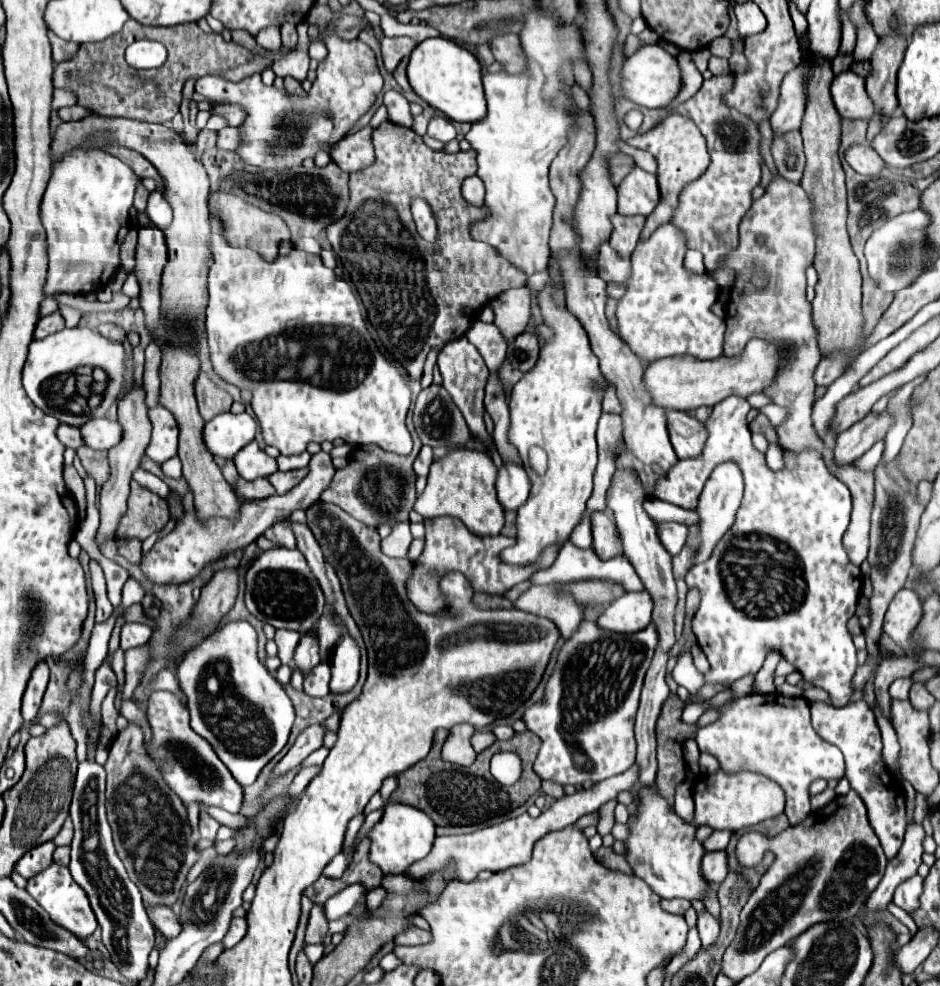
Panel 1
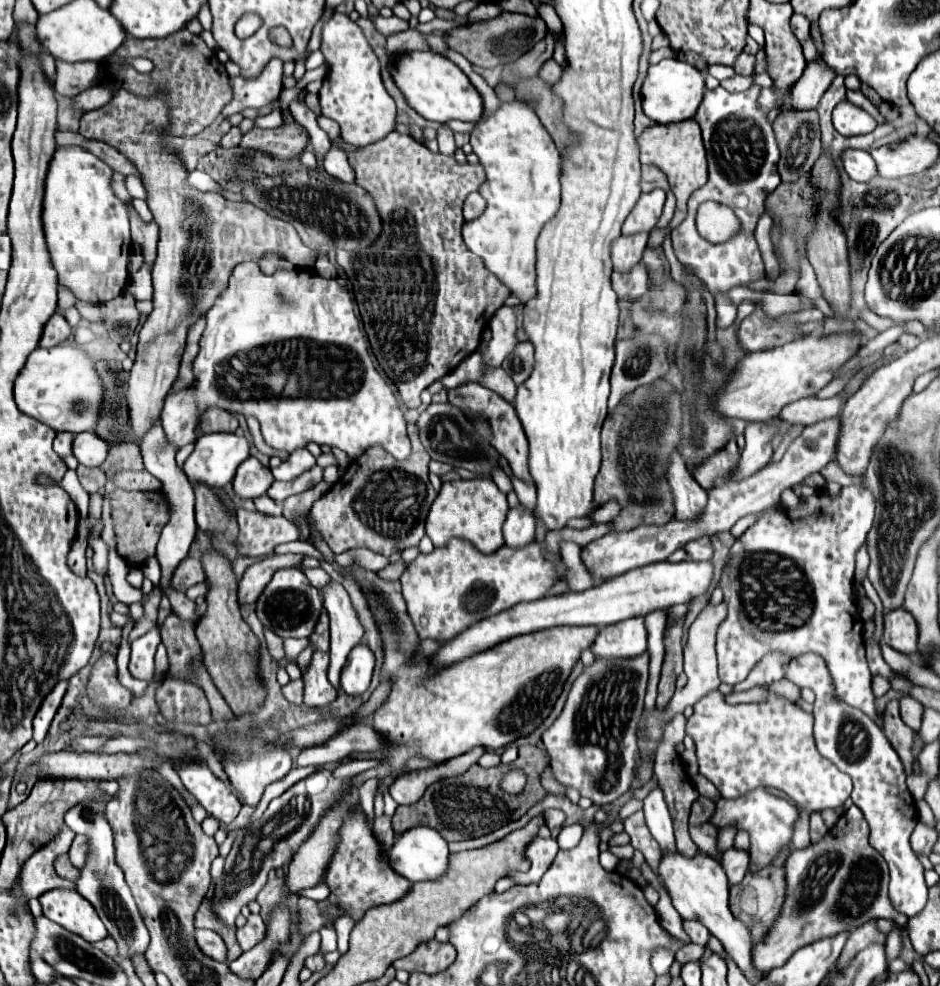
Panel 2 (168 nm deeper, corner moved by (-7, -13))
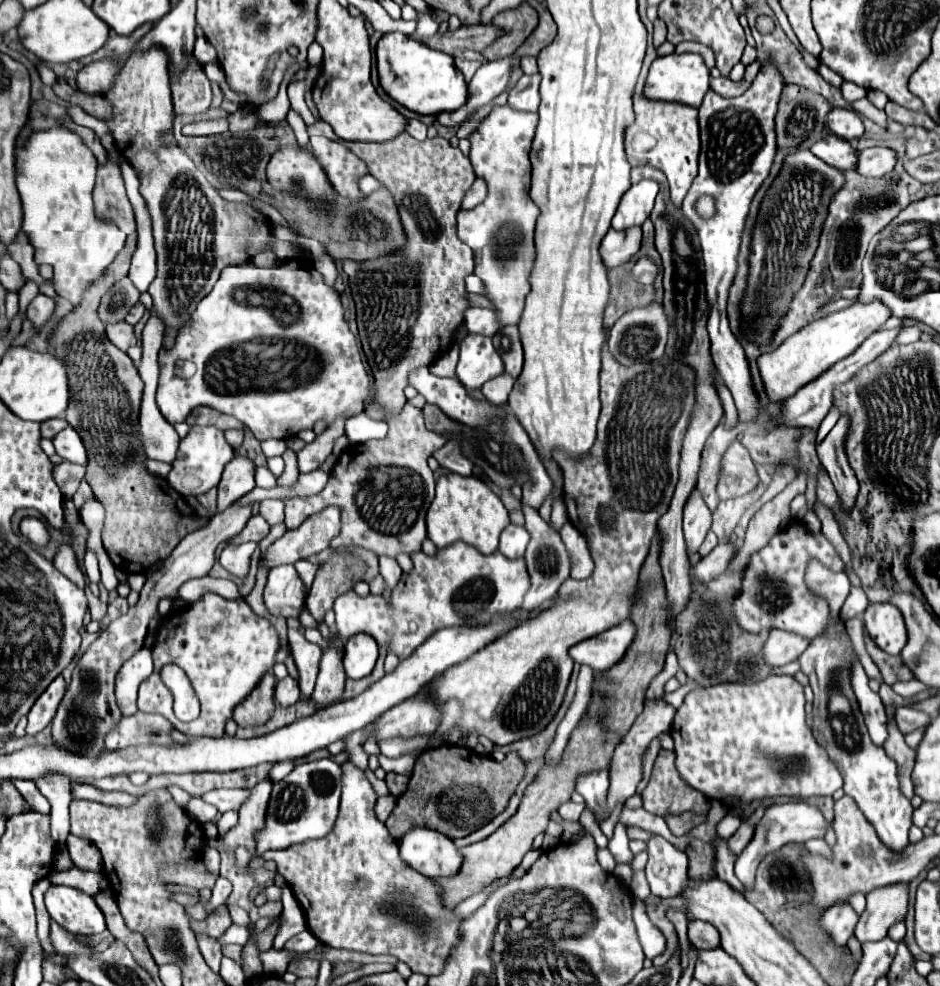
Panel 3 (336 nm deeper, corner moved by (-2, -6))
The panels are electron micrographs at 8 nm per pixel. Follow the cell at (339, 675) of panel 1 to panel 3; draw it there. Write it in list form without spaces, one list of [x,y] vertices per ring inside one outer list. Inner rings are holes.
[[[355,634],[345,642],[343,668],[347,678],[359,680],[371,674],[377,662],[377,642],[369,634]]]

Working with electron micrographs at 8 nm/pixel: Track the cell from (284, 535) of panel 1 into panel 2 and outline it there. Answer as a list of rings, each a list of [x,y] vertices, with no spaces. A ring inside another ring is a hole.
[[[238,509],[238,541],[236,541],[236,549],[242,557],[266,557],[274,553],[274,547],[280,543],[288,543],[288,541],[298,541],[298,527],[292,525],[288,519],[284,517],[270,517],[270,515],[262,515],[258,511],[250,513],[244,509]]]

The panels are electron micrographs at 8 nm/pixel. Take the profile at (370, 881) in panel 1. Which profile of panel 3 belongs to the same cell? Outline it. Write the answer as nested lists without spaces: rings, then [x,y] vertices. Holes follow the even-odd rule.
[[[385,796],[385,798],[377,798],[377,806],[375,806],[375,814],[377,814],[377,818],[381,820],[381,822],[385,822],[387,818],[389,818],[389,814],[391,814],[391,810],[393,810],[393,806],[395,806],[395,796]]]

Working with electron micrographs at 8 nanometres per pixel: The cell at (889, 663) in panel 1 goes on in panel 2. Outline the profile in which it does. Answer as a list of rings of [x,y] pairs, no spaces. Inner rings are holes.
[[[890,701],[886,705],[884,727],[882,729],[884,729],[890,745],[898,753],[906,775],[912,775],[912,761],[914,761],[914,757],[912,757],[912,741],[914,741],[914,731],[900,719],[898,701]]]

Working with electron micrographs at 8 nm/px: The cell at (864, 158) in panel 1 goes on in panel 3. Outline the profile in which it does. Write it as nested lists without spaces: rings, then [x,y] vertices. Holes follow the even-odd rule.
[[[827,136],[811,146],[811,152],[817,154],[823,162],[829,166],[845,172],[845,170],[855,170],[857,168],[857,150],[845,142],[843,138],[837,136]]]

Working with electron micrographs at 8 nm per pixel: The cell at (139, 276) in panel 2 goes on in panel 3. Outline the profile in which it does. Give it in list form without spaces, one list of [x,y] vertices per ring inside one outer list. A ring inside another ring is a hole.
[[[121,158],[121,160],[123,160],[123,164],[121,164],[123,180],[127,186],[127,196],[135,208],[137,232],[139,232],[139,244],[137,244],[137,250],[133,254],[129,280],[135,284],[135,288],[139,292],[147,292],[149,284],[155,278],[155,248],[153,248],[153,234],[151,234],[151,218],[149,218],[149,210],[145,206],[145,200],[137,190],[139,178],[135,178],[135,168],[131,168],[125,162],[125,158]]]

